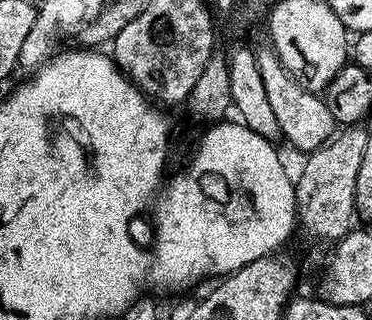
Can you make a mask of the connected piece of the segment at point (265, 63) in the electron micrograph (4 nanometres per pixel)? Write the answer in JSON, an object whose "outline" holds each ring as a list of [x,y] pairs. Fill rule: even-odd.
{"outline":[[[257,48],[255,55],[258,71],[262,71],[262,87],[266,87],[266,96],[270,98],[274,119],[278,119],[281,138],[306,154],[326,144],[337,132],[338,126],[334,115],[330,115],[330,107],[326,107],[323,96],[310,93],[296,84],[296,80],[281,67],[275,49]]]}

